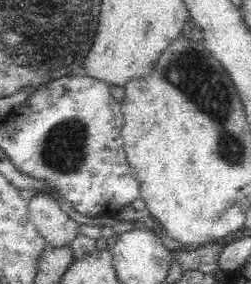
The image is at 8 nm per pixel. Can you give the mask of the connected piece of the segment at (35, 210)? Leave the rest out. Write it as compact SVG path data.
M37 195L34 197L28 197L28 214L30 222L36 227L38 234L42 236L47 245L54 248L60 248L64 245L70 247L72 241L81 234L79 231L80 224L73 220L67 213L57 204L57 201L51 197Z

